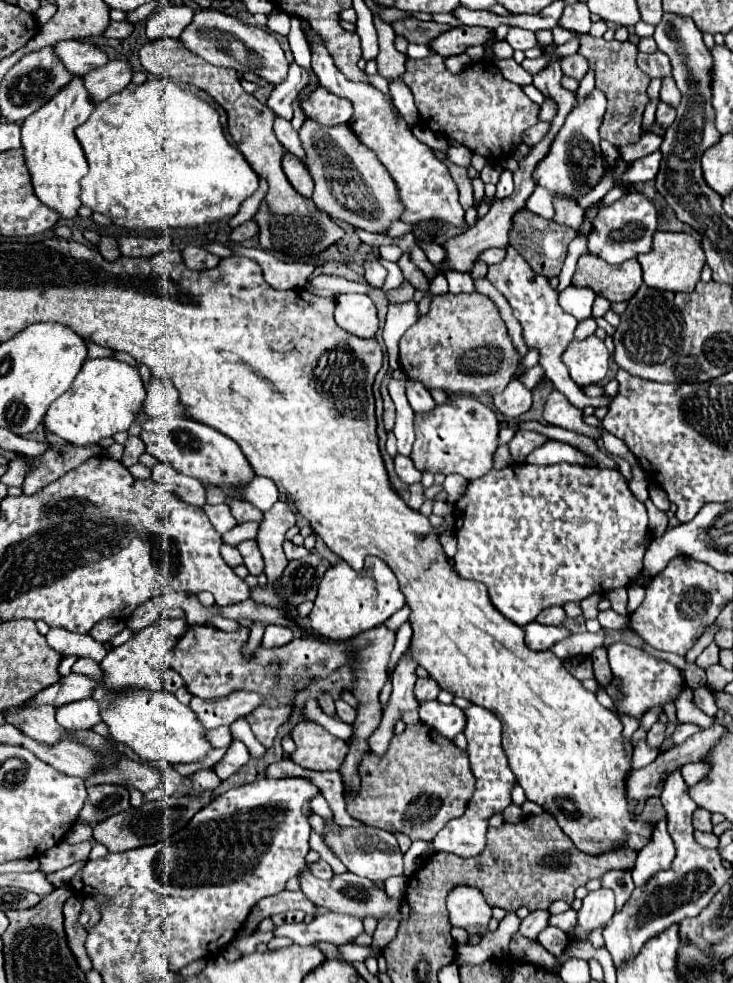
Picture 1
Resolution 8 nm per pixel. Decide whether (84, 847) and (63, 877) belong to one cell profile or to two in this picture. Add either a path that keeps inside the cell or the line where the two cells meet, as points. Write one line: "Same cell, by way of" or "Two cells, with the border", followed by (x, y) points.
Two cells, with the border (46, 875), (51, 874), (52, 872), (63, 870), (64, 868), (67, 868), (68, 866), (75, 864), (76, 862), (89, 859)

